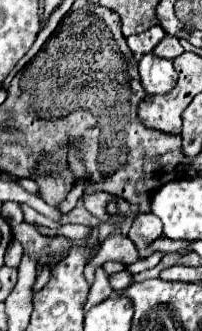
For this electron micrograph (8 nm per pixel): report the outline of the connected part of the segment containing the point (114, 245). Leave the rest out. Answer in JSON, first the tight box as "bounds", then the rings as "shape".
{"bounds":[84,232,140,284],"shape":[[[114,232],[114,234],[110,234],[110,236],[102,242],[98,254],[86,264],[86,268],[84,268],[86,280],[92,284],[94,272],[96,272],[104,262],[110,262],[110,260],[116,260],[116,262],[128,266],[128,264],[132,264],[132,262],[138,262],[140,258],[138,258],[138,250],[136,250],[134,242],[130,242],[130,238],[124,236],[124,234],[120,234],[120,232]]]}

